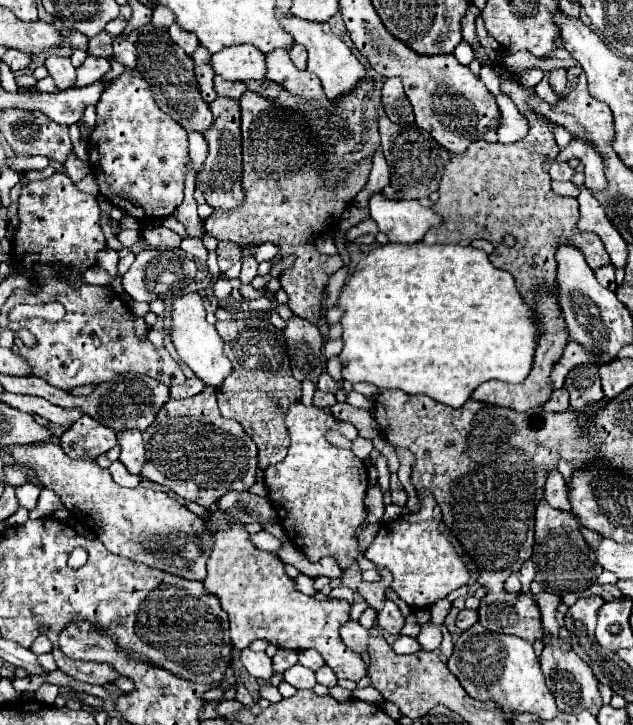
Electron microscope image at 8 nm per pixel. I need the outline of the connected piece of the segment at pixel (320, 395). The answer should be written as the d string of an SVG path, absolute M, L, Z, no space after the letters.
M316 389L316 393L314 393L314 405L316 405L316 407L326 409L326 407L332 407L334 403L336 403L336 399L334 399L332 393L326 393L326 391Z

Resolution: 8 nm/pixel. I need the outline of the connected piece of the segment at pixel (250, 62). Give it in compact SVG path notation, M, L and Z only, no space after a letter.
M230 45L212 55L210 65L224 79L262 79L266 75L264 53L252 45Z

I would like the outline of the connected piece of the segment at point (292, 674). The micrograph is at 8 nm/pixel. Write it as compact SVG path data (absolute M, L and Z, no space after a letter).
M296 663L292 669L284 671L284 681L296 689L314 689L314 685L316 685L314 673L308 671L306 667L302 667L300 663Z

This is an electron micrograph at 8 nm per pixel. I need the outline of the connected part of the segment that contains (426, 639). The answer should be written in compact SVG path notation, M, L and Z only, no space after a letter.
M424 625L418 633L417 641L422 645L422 649L434 651L442 643L442 631L436 625Z

